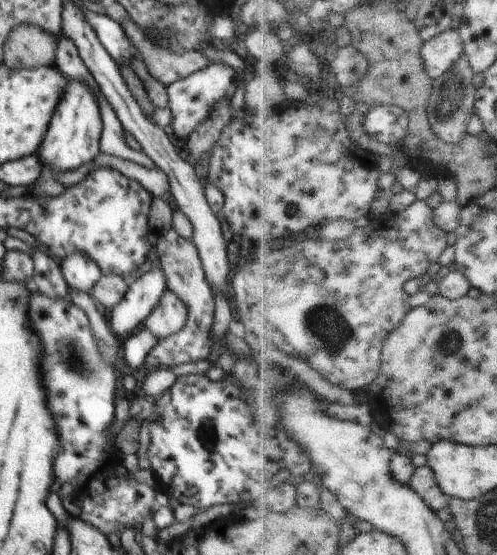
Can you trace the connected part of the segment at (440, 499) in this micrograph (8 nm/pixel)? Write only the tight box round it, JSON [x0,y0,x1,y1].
[410,465,454,512]

